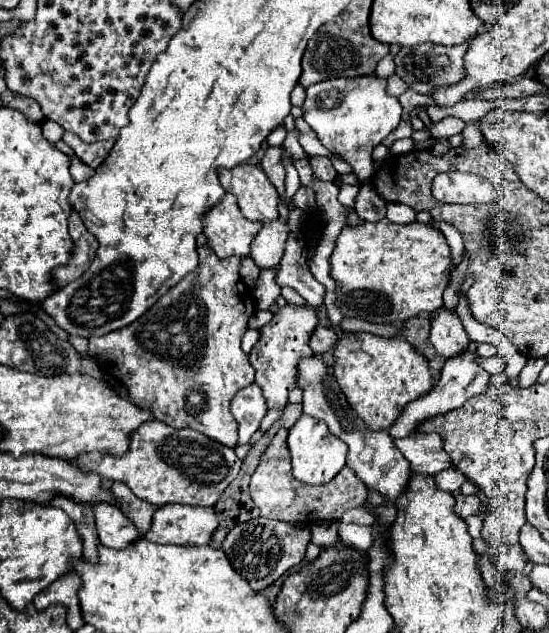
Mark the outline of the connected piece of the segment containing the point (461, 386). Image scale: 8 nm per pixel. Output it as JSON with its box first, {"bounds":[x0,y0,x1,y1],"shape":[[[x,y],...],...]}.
{"bounds":[389,348,491,438],"shape":[[[465,348],[461,354],[457,354],[457,356],[453,356],[453,358],[449,358],[449,360],[445,362],[445,366],[443,366],[443,370],[441,370],[441,378],[439,378],[439,382],[433,386],[433,390],[431,390],[429,394],[425,394],[423,398],[411,402],[411,404],[403,410],[403,414],[397,418],[397,422],[391,426],[389,434],[391,434],[393,438],[409,436],[409,434],[415,432],[415,424],[423,422],[425,418],[439,416],[439,414],[443,414],[443,412],[449,412],[449,410],[453,410],[453,408],[459,408],[459,406],[465,404],[469,398],[473,398],[473,396],[485,392],[485,388],[487,388],[487,384],[489,384],[489,376],[491,376],[491,374],[485,372],[485,370],[477,364],[475,354],[473,354],[469,348]]]}

